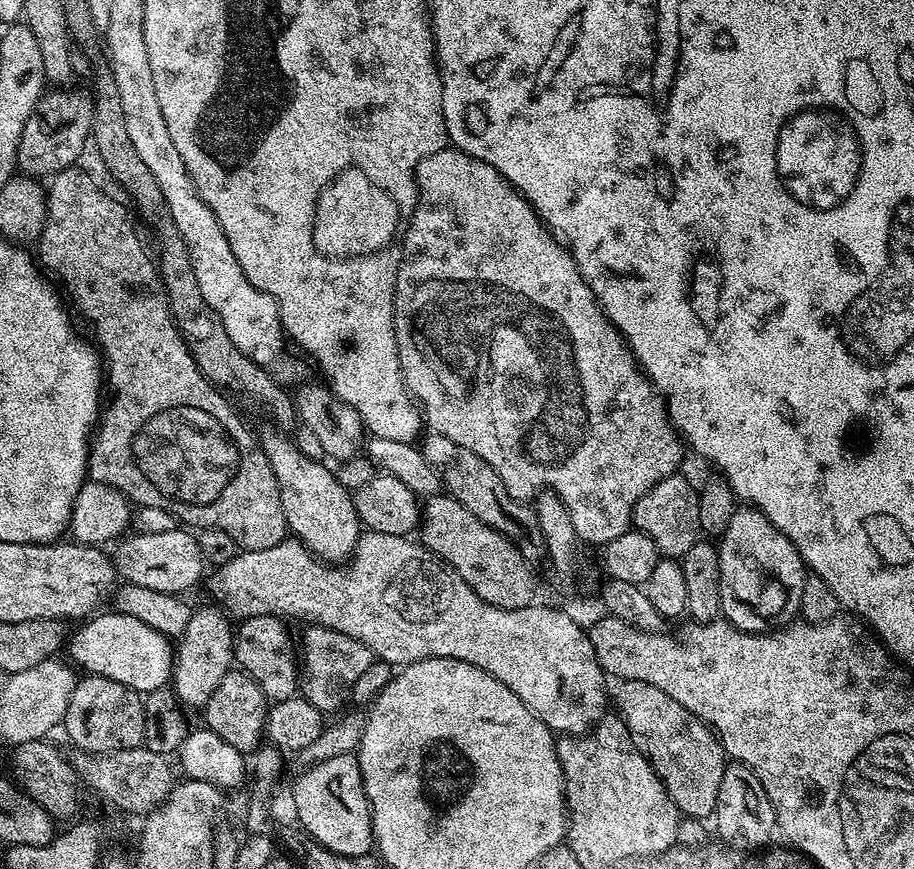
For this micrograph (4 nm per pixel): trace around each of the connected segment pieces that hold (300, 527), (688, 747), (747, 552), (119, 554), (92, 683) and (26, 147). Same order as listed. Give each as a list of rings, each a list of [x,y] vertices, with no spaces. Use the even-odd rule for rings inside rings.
[[[276,432],[266,433],[264,440],[262,436],[262,447],[278,482],[288,532],[325,562],[347,561],[362,535],[353,493],[342,486],[335,471],[323,459],[306,457],[292,438]]]
[[[621,680],[615,686],[617,687],[616,696],[614,692],[614,704],[616,700],[617,708],[615,711],[628,727],[629,734],[650,762],[652,769],[658,774],[662,786],[666,786],[677,812],[681,817],[711,817],[716,811],[718,786],[722,783],[722,770],[726,763],[724,747],[720,745],[720,739],[716,737],[716,733],[694,714],[690,714],[686,706],[674,702],[674,698],[666,694],[666,690],[658,690],[658,686],[650,686],[646,682],[637,680]]]
[[[751,506],[737,507],[736,513],[730,518],[730,526],[726,526],[724,535],[719,537],[718,547],[720,550],[720,610],[723,619],[743,632],[771,632],[781,626],[787,625],[799,613],[802,586],[804,585],[806,575],[804,559],[798,554],[794,542],[790,542],[790,538],[786,538],[786,534],[782,534],[782,530],[775,528],[758,509]]]
[[[180,526],[174,530],[166,530],[166,534],[128,534],[113,548],[116,549],[111,549],[110,555],[117,577],[130,584],[147,586],[150,590],[184,594],[187,588],[192,588],[199,582],[200,575],[202,580],[206,572],[195,535]]]
[[[81,675],[74,686],[74,694],[70,694],[62,732],[82,752],[95,754],[139,748],[144,743],[144,701],[141,693],[122,686],[122,682],[114,682],[114,678]]]
[[[70,90],[45,91],[36,104],[36,109],[30,114],[30,118],[26,118],[26,126],[22,126],[22,138],[18,138],[16,151],[16,166],[29,178],[57,176],[62,170],[73,167],[79,161],[76,159],[83,154],[84,147],[89,147],[92,134],[92,100],[88,96],[84,97],[80,92],[66,91]]]

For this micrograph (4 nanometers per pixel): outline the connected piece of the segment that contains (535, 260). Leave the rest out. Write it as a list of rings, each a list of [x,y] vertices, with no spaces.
[[[445,146],[442,150],[438,150],[438,154],[430,154],[429,157],[422,158],[416,168],[417,190],[419,192],[419,200],[416,208],[413,211],[411,220],[407,223],[407,227],[402,235],[403,256],[398,270],[398,278],[396,279],[396,297],[394,298],[394,310],[396,317],[394,318],[394,326],[396,327],[396,341],[398,342],[398,350],[400,351],[400,369],[404,375],[404,385],[408,387],[408,393],[412,399],[420,405],[420,414],[423,423],[429,429],[438,434],[442,434],[442,438],[450,438],[450,442],[458,442],[458,446],[466,446],[466,450],[470,450],[474,454],[478,454],[478,458],[482,458],[482,462],[486,462],[498,474],[498,478],[506,486],[506,490],[510,490],[510,494],[515,500],[527,501],[529,498],[535,497],[541,490],[548,489],[558,494],[558,498],[566,506],[566,510],[570,514],[570,522],[574,522],[574,530],[576,531],[577,541],[588,544],[599,544],[599,546],[608,545],[618,538],[619,535],[626,534],[633,527],[632,512],[635,504],[648,490],[656,483],[662,482],[667,476],[672,476],[681,471],[680,463],[684,460],[684,452],[686,453],[686,445],[677,432],[676,427],[672,425],[668,418],[668,405],[665,404],[663,396],[657,392],[656,387],[652,385],[652,381],[644,375],[640,365],[636,362],[636,357],[632,355],[632,351],[628,349],[628,344],[624,340],[624,335],[617,330],[608,321],[608,316],[600,309],[600,301],[590,290],[588,283],[582,278],[582,274],[576,265],[576,259],[567,247],[557,237],[553,236],[548,225],[541,220],[540,215],[532,208],[531,204],[509,184],[508,179],[503,176],[494,166],[490,166],[486,162],[482,162],[478,158],[474,158],[470,154],[460,151],[455,146]]]

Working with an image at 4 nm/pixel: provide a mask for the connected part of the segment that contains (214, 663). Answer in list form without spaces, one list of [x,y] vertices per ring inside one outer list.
[[[223,607],[199,608],[193,611],[190,626],[179,636],[174,648],[170,687],[185,709],[202,710],[210,702],[210,694],[218,690],[218,682],[233,671],[234,624]]]

